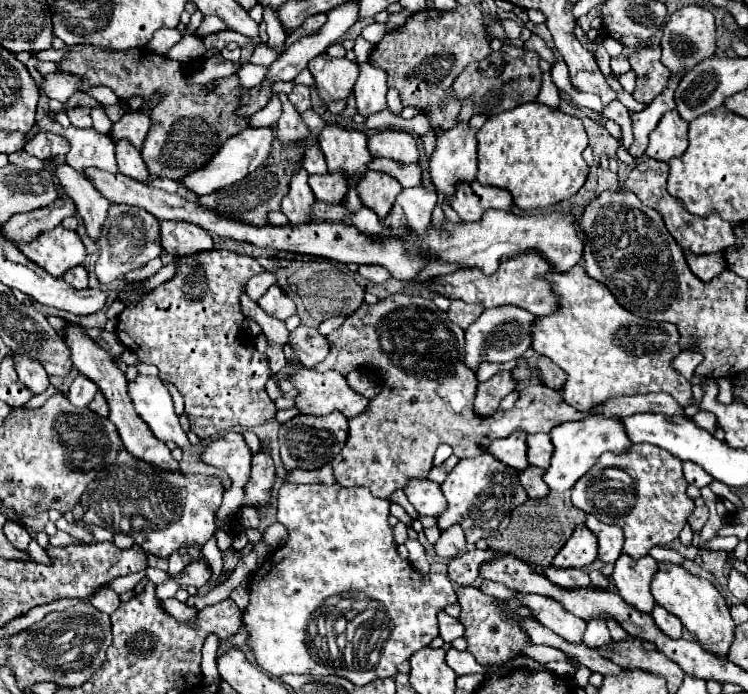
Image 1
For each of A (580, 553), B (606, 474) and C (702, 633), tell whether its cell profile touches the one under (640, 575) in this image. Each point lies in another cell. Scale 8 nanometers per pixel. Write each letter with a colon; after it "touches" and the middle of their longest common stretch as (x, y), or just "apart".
A: apart
B: touches (635, 557)
C: touches (649, 585)

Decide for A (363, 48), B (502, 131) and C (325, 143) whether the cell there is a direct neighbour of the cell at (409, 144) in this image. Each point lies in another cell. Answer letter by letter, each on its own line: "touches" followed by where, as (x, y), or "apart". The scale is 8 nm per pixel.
A: apart
B: apart
C: touches (368, 149)

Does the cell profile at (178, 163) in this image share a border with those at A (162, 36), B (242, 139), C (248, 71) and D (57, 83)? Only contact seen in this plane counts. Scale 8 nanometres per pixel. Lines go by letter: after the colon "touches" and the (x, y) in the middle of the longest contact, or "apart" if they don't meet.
A: touches (155, 51)
B: touches (213, 154)
C: touches (238, 83)
D: touches (69, 74)

